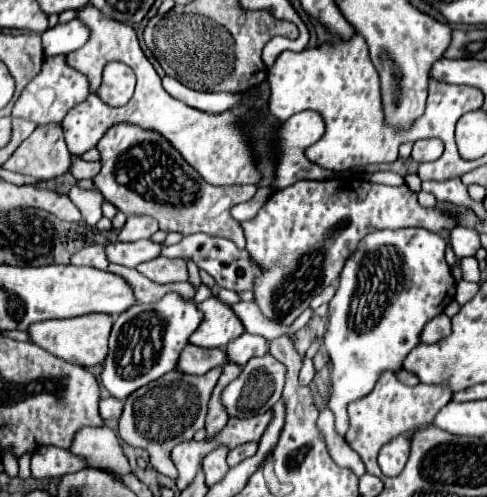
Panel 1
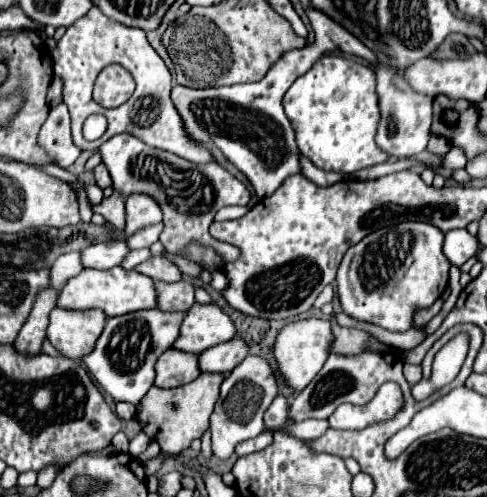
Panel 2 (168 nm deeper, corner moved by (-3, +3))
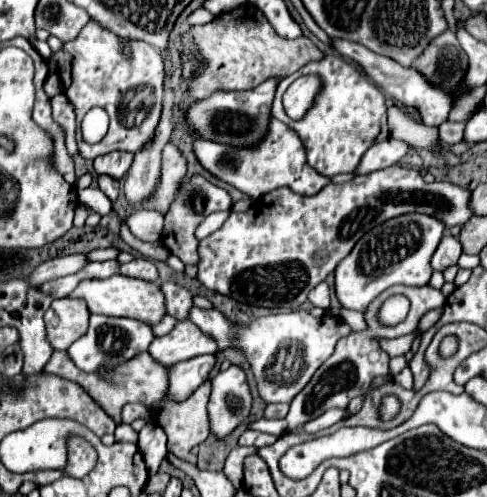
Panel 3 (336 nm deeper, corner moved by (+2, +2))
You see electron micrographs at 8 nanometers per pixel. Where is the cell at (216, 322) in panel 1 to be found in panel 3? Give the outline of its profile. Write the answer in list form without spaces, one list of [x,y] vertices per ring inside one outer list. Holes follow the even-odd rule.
[[[178,321],[168,335],[156,337],[148,351],[156,361],[164,365],[176,365],[196,355],[216,353],[218,343],[214,341],[214,337],[198,329],[198,325],[190,321]]]

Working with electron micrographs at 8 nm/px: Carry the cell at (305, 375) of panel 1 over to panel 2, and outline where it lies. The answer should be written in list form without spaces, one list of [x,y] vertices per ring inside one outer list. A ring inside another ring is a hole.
[[[305,318],[305,320],[297,320],[297,322],[287,322],[275,340],[275,360],[279,366],[279,372],[285,376],[285,382],[293,388],[293,390],[301,390],[303,386],[307,386],[313,376],[323,368],[327,356],[329,356],[329,348],[333,344],[333,332],[331,332],[331,324],[329,320],[323,318]]]

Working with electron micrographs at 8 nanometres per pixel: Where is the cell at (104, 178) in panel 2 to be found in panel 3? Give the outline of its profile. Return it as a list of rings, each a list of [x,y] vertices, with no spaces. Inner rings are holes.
[[[98,175],[98,187],[108,195],[108,199],[116,201],[116,197],[120,193],[120,185],[118,185],[116,179],[112,179],[108,175]]]

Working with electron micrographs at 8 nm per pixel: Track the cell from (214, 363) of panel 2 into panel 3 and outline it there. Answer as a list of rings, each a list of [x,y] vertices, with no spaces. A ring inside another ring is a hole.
[[[198,355],[194,359],[176,363],[170,367],[170,389],[168,399],[182,401],[194,393],[208,377],[216,365],[216,355]]]

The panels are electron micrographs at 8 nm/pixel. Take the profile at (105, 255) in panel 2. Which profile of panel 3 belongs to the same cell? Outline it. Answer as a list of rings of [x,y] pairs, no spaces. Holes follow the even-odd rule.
[[[74,253],[74,255],[64,255],[64,257],[56,257],[50,259],[46,263],[42,263],[38,269],[34,269],[34,273],[30,275],[30,285],[40,287],[42,283],[50,281],[50,279],[58,279],[58,277],[66,277],[66,275],[74,275],[80,269],[84,269],[88,265],[88,255],[86,253]]]

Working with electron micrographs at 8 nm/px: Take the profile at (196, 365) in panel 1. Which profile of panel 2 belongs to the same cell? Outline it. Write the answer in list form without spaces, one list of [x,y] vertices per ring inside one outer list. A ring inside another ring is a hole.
[[[169,348],[155,362],[155,386],[159,388],[177,388],[187,382],[193,382],[199,376],[197,356]]]

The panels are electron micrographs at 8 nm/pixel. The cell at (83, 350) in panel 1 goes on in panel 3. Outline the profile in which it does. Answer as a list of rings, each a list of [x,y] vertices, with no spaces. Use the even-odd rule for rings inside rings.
[[[54,299],[44,315],[50,345],[56,351],[66,351],[76,339],[86,335],[90,311],[84,301],[78,299]]]

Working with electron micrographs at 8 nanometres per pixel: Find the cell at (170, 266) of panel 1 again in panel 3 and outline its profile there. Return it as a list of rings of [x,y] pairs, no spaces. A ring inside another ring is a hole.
[[[138,257],[130,263],[124,263],[120,267],[120,273],[128,275],[128,277],[138,277],[138,279],[144,279],[144,281],[158,281],[160,279],[154,261],[144,259],[144,257]]]

